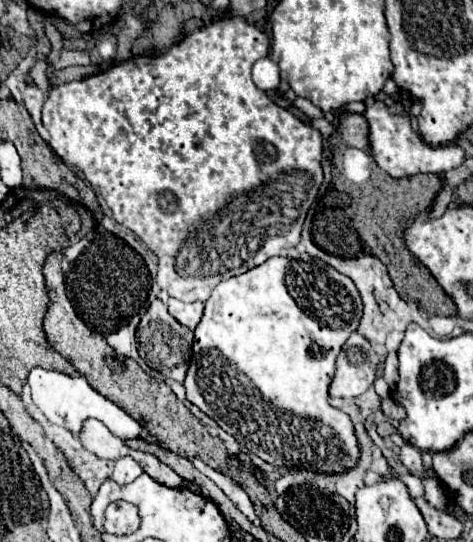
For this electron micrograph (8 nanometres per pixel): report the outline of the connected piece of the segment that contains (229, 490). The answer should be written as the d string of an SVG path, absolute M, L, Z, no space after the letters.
M193 459L193 467L195 467L197 471L201 471L203 475L207 475L207 477L231 499L231 503L233 503L251 523L259 523L259 517L257 517L257 513L255 513L255 507L253 507L249 495L245 493L245 489L243 489L241 485L237 485L231 477L225 477L223 473L211 469L211 467L205 465L201 459Z

